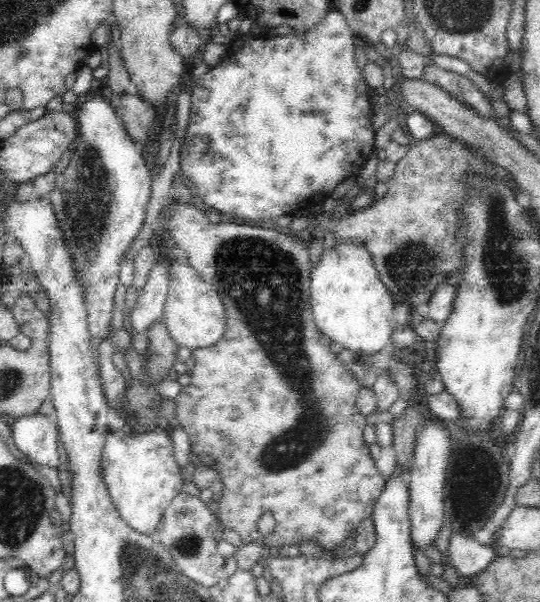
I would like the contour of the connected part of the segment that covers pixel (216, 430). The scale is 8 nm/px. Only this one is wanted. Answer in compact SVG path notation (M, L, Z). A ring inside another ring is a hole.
M174 199L168 203L166 213L168 215L168 229L160 231L160 235L168 237L172 245L176 245L180 249L180 253L186 255L186 261L198 271L198 275L206 281L206 285L212 285L216 295L222 297L224 307L226 307L226 333L222 335L222 339L210 347L210 349L192 349L192 357L194 357L194 367L192 367L192 385L182 387L180 395L176 397L176 413L178 413L178 421L180 427L184 427L184 431L190 435L190 443L192 443L192 453L196 455L196 465L204 465L204 467L212 467L218 471L222 483L224 483L224 491L220 493L218 499L218 519L220 519L220 527L224 529L232 529L234 533L238 533L242 537L244 543L256 543L262 541L268 549L272 547L286 547L286 545L300 545L304 541L316 541L322 543L328 551L342 547L346 543L348 537L354 537L354 531L358 529L358 525L372 515L374 503L378 501L380 493L384 491L386 481L380 475L380 467L376 463L376 459L372 459L370 449L366 445L366 441L362 439L366 417L358 411L358 393L362 389L362 385L358 383L358 379L354 379L350 375L350 371L346 371L342 367L342 363L338 361L338 355L334 355L330 351L328 341L324 339L322 343L322 333L318 331L314 319L312 319L312 311L310 307L310 271L312 271L312 261L310 261L310 253L308 253L308 245L306 245L306 237L296 237L296 235L282 235L274 229L260 229L260 227L248 227L248 225L238 225L234 221L222 221L218 225L212 225L206 217L204 211L198 211L194 205L188 205L186 201L176 203ZM264 513L272 513L274 517L274 531L268 537L262 537L258 533L258 519Z

